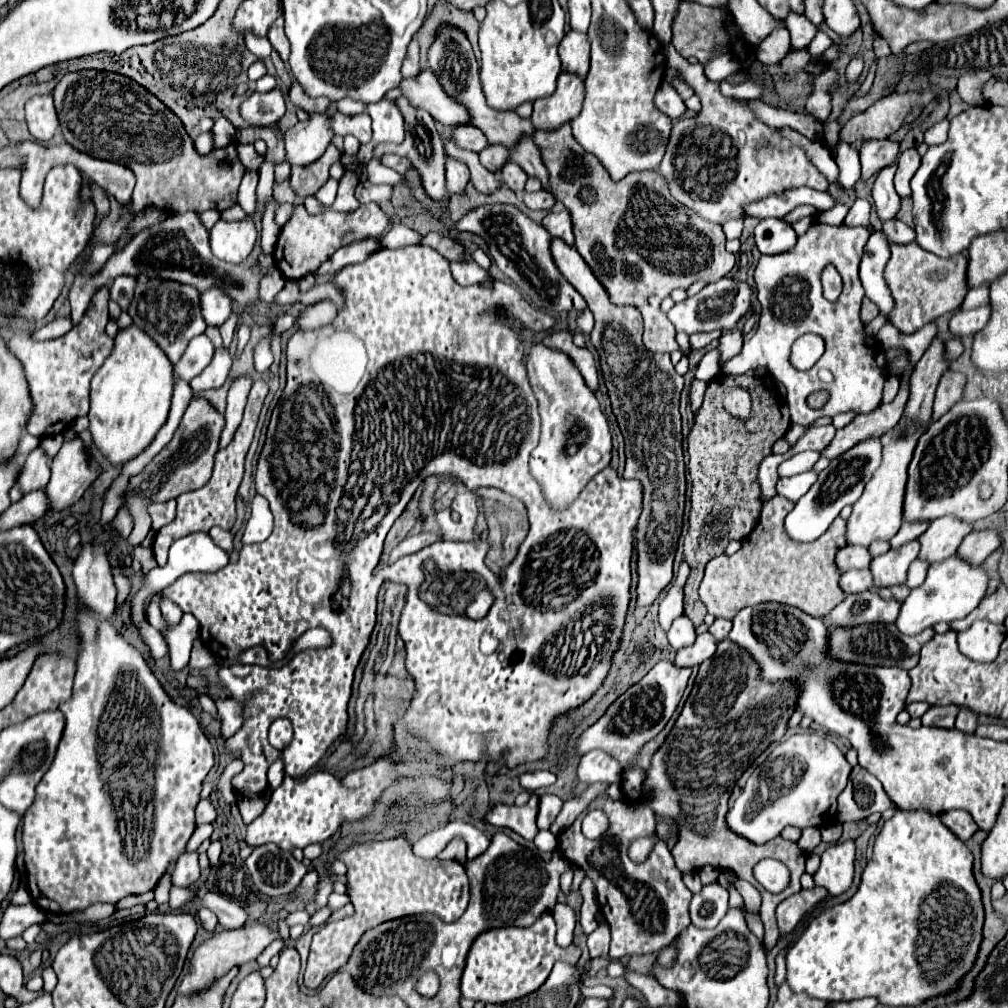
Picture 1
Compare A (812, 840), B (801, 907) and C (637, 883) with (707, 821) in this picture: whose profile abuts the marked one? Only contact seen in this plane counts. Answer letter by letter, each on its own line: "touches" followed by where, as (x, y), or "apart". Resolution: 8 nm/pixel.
A: touches (801, 848)
B: touches (775, 910)
C: touches (675, 863)

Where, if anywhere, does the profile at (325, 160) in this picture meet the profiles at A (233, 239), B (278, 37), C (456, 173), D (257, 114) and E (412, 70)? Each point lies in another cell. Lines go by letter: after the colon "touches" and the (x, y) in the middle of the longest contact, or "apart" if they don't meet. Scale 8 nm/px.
A: apart
B: apart
C: apart
D: apart
E: apart

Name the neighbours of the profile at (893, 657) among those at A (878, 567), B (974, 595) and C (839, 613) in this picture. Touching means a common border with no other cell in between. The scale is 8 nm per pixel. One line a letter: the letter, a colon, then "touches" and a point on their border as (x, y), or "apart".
A: apart
B: touches (909, 634)
C: touches (859, 624)

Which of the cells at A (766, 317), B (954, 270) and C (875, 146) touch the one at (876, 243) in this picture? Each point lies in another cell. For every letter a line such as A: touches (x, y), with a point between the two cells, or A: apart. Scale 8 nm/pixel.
A: touches (859, 264)
B: touches (886, 283)
C: apart

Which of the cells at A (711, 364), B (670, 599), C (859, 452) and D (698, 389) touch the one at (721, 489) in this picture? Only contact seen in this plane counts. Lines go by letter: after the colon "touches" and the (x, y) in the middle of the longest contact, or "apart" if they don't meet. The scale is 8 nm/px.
A: touches (713, 378)
B: touches (683, 585)
C: apart
D: touches (702, 399)

